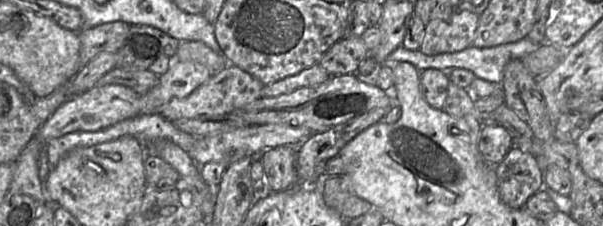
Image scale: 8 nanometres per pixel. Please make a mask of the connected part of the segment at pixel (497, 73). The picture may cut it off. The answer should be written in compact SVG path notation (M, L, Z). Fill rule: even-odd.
M527 37L516 42L500 44L493 47L478 48L472 45L458 52L440 53L436 55L426 55L420 50L412 51L404 48L403 46L399 46L388 56L384 64L394 65L396 62L409 62L419 71L434 68L448 72L453 68L464 68L472 71L479 79L501 85L504 77L504 69L508 61L511 59L523 59L526 55L535 51L539 46L539 44L532 42Z

